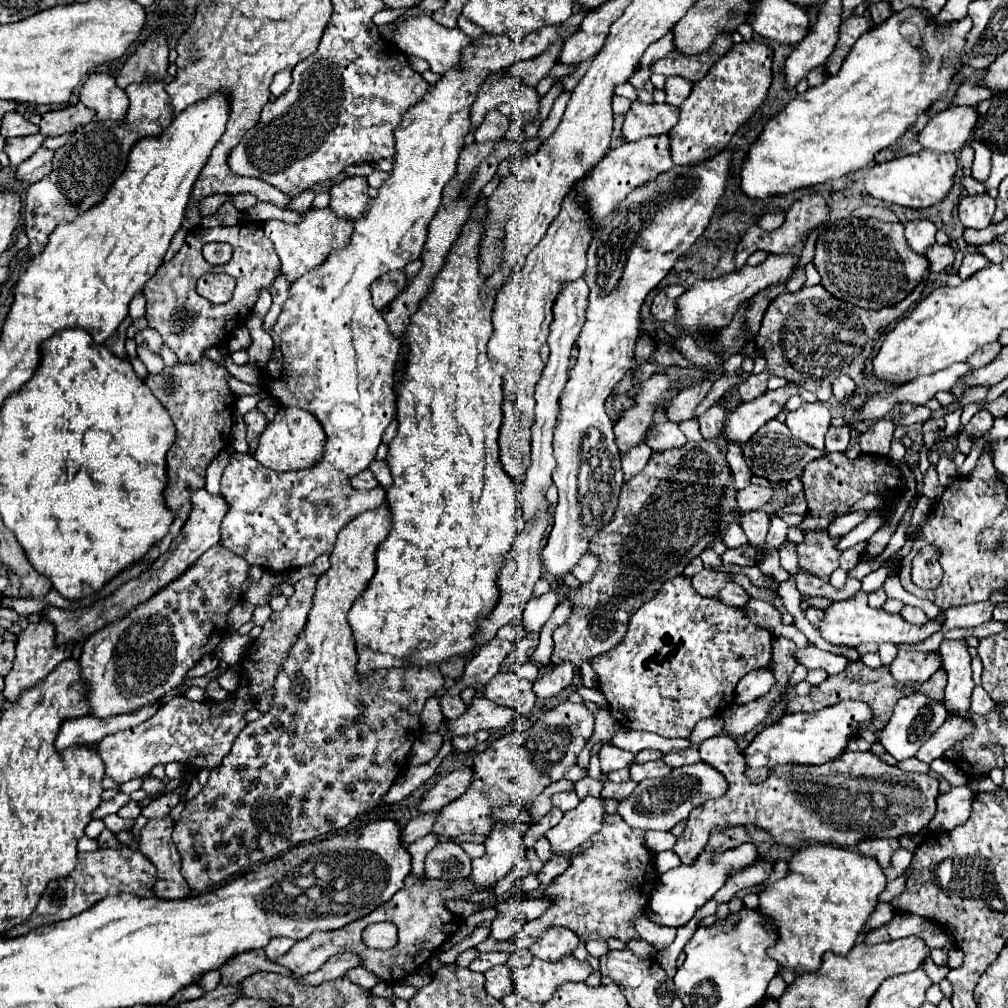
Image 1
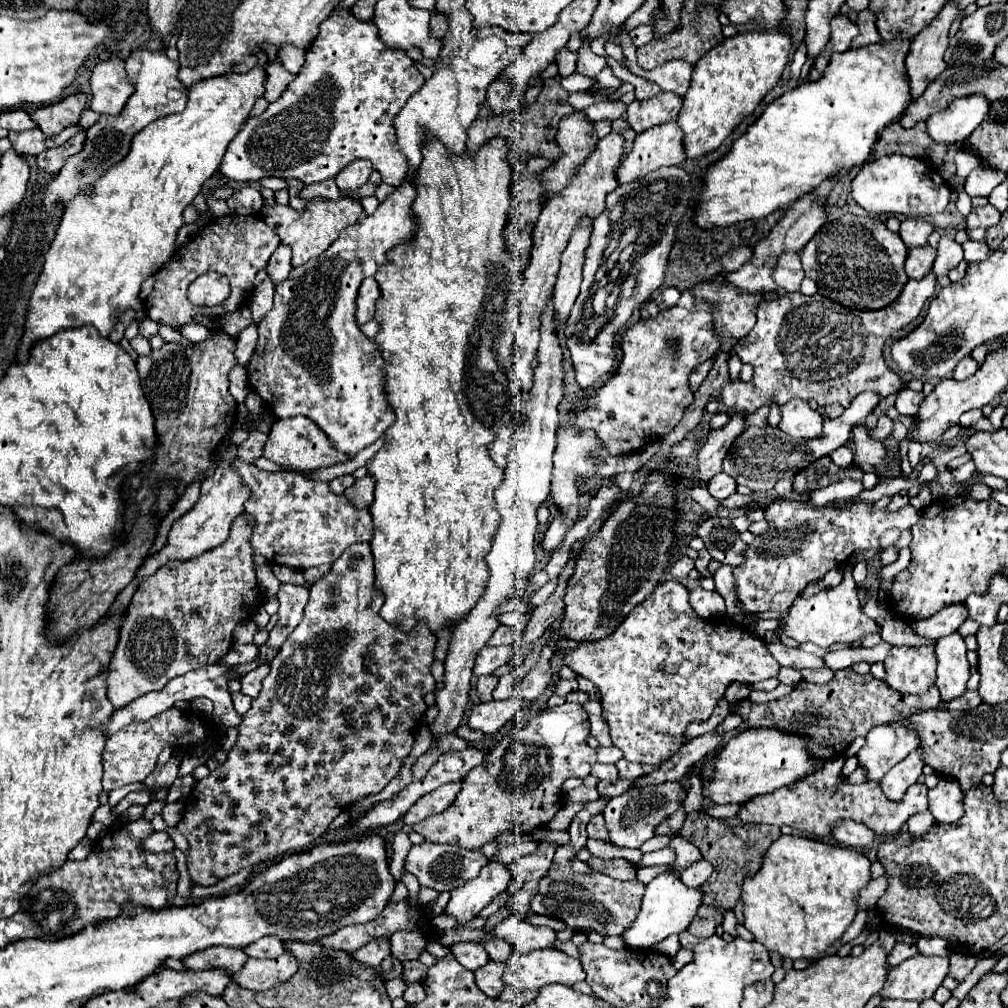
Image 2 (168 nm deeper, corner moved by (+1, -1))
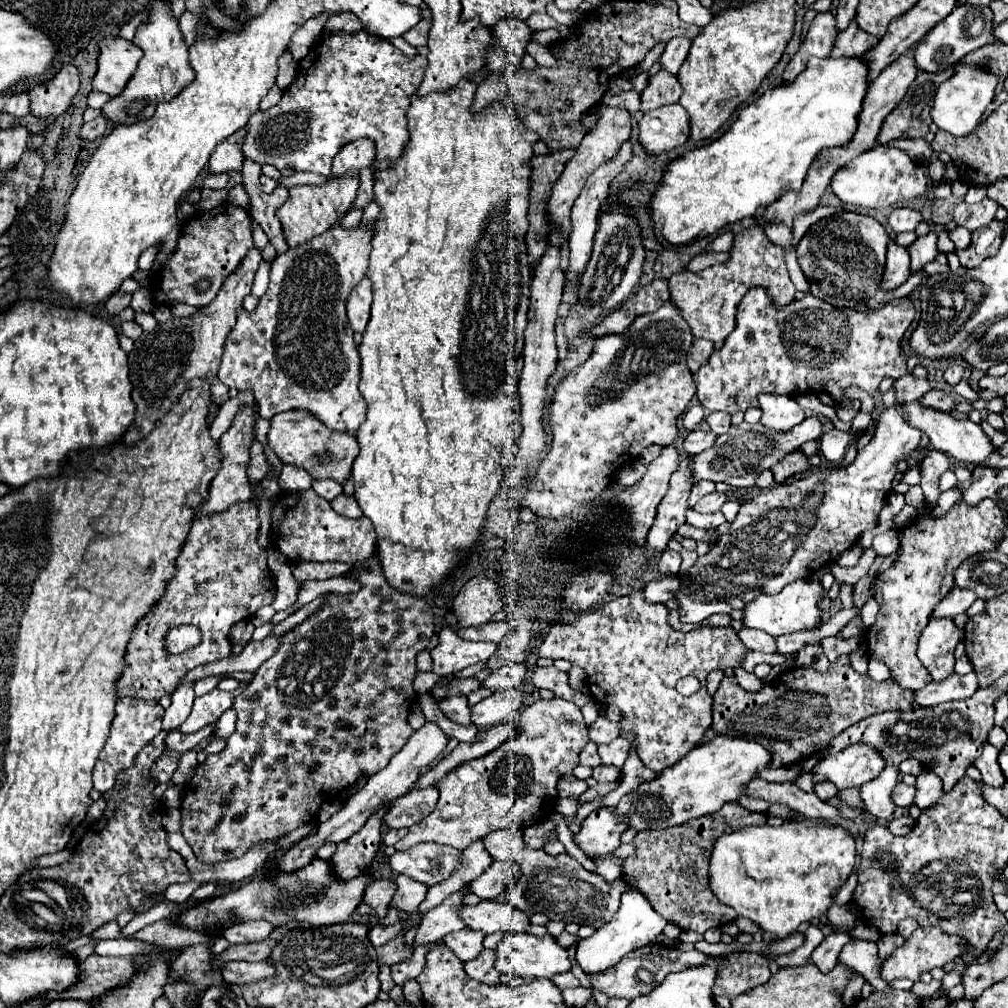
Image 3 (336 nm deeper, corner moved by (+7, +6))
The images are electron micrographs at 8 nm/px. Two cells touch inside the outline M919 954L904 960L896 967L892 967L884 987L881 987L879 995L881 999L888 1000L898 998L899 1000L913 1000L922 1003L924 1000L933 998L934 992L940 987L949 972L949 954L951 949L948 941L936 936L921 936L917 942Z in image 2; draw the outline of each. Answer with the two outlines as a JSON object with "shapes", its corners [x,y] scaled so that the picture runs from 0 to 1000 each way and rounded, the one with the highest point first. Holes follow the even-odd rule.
{"shapes":[[[[925,928],[912,930],[910,939],[913,946],[922,949],[941,949],[943,945],[940,934]]],[[[909,946],[885,959],[872,987],[874,991],[906,992],[915,995],[926,990],[941,964],[941,949]]]]}

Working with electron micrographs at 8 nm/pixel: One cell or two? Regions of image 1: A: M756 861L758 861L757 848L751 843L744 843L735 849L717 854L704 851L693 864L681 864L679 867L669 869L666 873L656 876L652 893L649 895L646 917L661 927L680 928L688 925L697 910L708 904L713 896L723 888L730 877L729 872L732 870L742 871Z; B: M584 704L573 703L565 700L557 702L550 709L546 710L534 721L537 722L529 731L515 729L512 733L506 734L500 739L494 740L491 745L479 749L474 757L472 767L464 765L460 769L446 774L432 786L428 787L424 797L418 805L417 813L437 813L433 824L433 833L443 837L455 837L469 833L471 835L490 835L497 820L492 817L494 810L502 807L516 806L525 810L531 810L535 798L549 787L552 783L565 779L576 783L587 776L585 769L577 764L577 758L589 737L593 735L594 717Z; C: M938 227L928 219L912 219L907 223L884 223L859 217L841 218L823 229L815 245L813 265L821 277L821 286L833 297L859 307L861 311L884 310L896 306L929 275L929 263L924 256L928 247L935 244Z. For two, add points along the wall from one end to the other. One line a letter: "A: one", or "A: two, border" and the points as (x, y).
A: one
B: two, border (471, 767), (472, 776), (468, 787), (457, 798), (445, 804), (436, 812)
C: two, border (904, 224), (903, 235), (907, 244), (915, 251), (923, 254)

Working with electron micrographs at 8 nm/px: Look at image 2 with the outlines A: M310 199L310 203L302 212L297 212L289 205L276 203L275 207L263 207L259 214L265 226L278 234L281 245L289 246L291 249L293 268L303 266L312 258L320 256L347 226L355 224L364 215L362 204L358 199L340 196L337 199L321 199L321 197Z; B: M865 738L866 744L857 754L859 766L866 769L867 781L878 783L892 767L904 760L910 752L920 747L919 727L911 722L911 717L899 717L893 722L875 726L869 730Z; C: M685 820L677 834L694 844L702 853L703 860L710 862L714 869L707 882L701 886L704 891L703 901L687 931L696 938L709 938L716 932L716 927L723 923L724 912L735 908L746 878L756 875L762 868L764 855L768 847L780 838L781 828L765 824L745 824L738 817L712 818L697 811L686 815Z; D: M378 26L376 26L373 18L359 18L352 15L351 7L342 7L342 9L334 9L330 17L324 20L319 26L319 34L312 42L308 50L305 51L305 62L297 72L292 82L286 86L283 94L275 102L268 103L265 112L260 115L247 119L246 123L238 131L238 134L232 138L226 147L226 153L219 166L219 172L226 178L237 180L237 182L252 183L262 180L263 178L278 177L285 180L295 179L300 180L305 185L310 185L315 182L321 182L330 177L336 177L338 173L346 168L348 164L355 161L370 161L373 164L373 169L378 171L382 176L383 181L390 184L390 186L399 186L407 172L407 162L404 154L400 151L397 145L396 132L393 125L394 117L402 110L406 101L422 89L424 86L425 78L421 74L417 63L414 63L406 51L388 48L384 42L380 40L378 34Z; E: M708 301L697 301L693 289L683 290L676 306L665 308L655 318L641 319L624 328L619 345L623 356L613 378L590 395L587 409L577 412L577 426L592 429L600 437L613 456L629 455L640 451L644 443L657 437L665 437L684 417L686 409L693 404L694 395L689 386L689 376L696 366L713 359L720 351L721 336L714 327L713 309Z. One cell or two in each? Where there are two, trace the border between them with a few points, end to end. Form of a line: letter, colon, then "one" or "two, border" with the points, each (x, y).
A: one
B: one
C: one
D: one
E: one

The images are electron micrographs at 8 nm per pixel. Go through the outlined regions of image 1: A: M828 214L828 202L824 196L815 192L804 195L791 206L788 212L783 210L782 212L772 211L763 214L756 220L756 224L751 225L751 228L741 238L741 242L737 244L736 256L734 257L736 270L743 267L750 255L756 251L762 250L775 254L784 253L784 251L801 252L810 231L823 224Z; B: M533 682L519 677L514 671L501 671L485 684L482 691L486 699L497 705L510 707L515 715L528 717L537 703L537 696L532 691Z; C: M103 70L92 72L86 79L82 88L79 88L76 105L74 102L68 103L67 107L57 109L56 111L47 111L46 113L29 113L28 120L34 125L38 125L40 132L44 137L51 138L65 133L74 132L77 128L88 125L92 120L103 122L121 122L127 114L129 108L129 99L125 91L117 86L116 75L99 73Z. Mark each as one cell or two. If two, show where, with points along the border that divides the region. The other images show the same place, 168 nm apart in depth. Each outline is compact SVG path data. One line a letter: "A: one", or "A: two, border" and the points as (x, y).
A: two, border (786, 212), (782, 224), (773, 230), (766, 230), (756, 224)
B: one
C: two, border (77, 101), (91, 108), (95, 118)

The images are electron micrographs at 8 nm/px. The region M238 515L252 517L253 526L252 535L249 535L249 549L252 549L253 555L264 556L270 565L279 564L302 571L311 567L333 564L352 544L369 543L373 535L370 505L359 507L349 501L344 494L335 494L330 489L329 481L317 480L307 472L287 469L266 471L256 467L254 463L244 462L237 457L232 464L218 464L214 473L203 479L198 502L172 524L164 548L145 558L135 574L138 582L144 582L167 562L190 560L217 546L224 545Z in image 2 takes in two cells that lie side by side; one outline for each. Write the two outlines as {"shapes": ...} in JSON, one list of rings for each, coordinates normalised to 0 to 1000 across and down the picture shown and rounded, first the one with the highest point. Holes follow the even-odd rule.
{"shapes":[[[[235,453],[230,459],[231,469],[239,475],[239,481],[246,485],[247,494],[242,498],[241,511],[250,513],[250,531],[247,531],[247,545],[251,551],[262,552],[268,561],[277,560],[302,565],[318,561],[328,561],[349,540],[366,539],[370,531],[370,516],[367,501],[356,503],[341,490],[332,490],[326,477],[313,475],[305,468],[279,465],[264,467],[252,459],[242,458]]],[[[229,459],[216,460],[209,472],[201,475],[198,483],[198,494],[187,508],[179,512],[171,520],[165,541],[157,548],[144,554],[142,560],[135,566],[137,577],[143,577],[150,569],[164,562],[166,558],[188,556],[222,541],[226,536],[230,520],[236,511],[242,509],[242,498],[247,494],[246,485],[239,481],[238,473],[231,469]]]]}

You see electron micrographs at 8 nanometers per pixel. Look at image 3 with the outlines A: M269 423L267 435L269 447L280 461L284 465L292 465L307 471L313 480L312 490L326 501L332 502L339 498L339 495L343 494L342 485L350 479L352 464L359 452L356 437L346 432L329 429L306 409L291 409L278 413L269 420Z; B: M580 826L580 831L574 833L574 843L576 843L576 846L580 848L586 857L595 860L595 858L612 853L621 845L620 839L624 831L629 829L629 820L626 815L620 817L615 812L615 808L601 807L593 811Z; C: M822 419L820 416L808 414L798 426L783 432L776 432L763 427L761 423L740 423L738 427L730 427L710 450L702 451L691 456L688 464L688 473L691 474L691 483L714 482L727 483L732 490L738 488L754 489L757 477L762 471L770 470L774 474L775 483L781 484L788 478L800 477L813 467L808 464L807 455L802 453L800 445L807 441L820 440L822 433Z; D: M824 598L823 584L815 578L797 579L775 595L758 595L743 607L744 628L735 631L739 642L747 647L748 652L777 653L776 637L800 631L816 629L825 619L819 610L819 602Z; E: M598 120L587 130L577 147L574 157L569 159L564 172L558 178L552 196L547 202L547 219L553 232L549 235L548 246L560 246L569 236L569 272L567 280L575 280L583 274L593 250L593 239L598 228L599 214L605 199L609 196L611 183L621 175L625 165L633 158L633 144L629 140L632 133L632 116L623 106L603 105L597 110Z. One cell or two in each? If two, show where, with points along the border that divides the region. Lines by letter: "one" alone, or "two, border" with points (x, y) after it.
A: two, border (313, 480), (331, 478), (341, 485)
B: one
C: two, border (797, 450), (785, 454), (768, 469)
D: two, border (744, 626), (763, 630), (775, 638)
E: two, border (628, 140), (585, 179), (572, 203), (569, 235)

